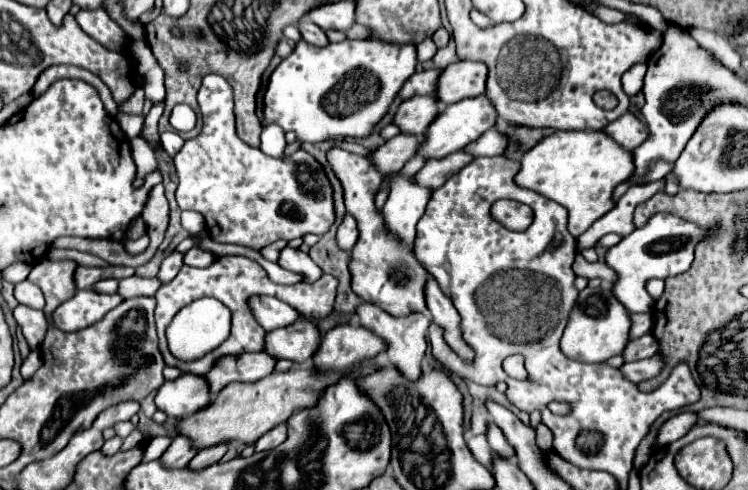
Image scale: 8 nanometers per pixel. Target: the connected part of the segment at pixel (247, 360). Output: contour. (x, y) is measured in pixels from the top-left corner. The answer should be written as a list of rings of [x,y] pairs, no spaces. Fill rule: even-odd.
[[[244,352],[238,356],[220,358],[204,376],[216,396],[230,382],[256,382],[274,370],[276,360],[266,352]]]

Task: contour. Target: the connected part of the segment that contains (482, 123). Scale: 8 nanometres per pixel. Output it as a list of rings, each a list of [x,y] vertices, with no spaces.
[[[480,94],[476,98],[466,98],[464,102],[456,102],[452,106],[446,106],[438,114],[438,118],[432,122],[432,126],[426,130],[426,142],[420,148],[420,152],[426,158],[444,158],[456,150],[462,150],[470,142],[478,140],[486,130],[490,130],[496,124],[496,120],[498,120],[496,108],[486,94]]]

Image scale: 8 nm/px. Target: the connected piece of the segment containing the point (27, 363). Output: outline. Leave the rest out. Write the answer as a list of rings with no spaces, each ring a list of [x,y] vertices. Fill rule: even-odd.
[[[34,350],[34,352],[30,352],[30,356],[22,362],[22,378],[24,380],[28,380],[28,378],[32,378],[32,374],[38,370],[42,366],[42,358],[40,358],[40,352],[38,350]]]

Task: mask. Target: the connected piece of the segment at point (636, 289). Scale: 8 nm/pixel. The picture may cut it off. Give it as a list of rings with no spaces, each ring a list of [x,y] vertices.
[[[660,212],[652,216],[644,228],[634,230],[632,234],[624,236],[620,244],[612,246],[606,254],[606,264],[618,272],[618,282],[614,284],[616,298],[626,306],[630,314],[638,312],[652,312],[654,300],[648,296],[644,284],[650,278],[665,280],[668,276],[676,276],[680,272],[686,272],[694,258],[694,248],[716,234],[716,228],[700,228],[690,220],[684,220],[676,214]]]

